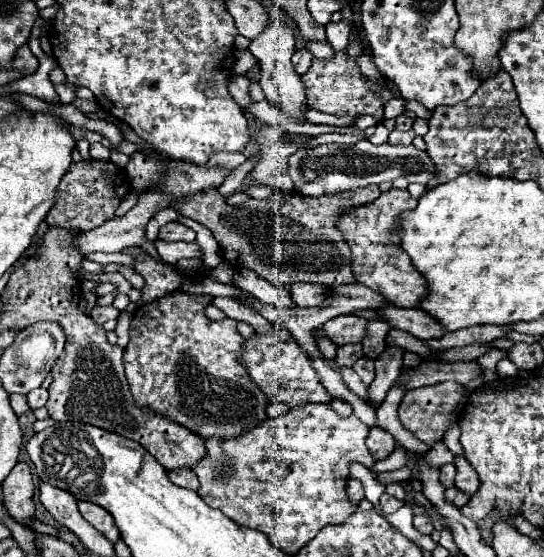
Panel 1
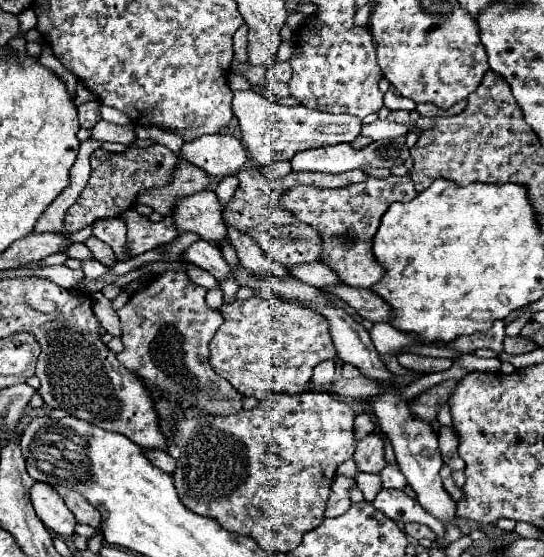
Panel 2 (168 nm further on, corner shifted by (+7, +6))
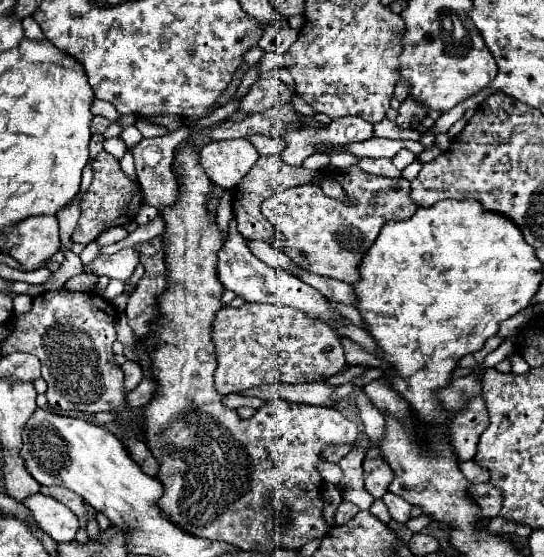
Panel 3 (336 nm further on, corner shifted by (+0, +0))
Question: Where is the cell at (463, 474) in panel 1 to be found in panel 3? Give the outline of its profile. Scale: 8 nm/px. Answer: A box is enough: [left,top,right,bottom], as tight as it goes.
[450,397,488,461]

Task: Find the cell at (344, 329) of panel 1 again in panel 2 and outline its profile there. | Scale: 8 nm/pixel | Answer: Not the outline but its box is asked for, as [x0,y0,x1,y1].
[211,299,335,401]

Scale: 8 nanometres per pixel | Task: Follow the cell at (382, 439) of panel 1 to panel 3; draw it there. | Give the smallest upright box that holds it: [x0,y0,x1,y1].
[364,445,392,499]

